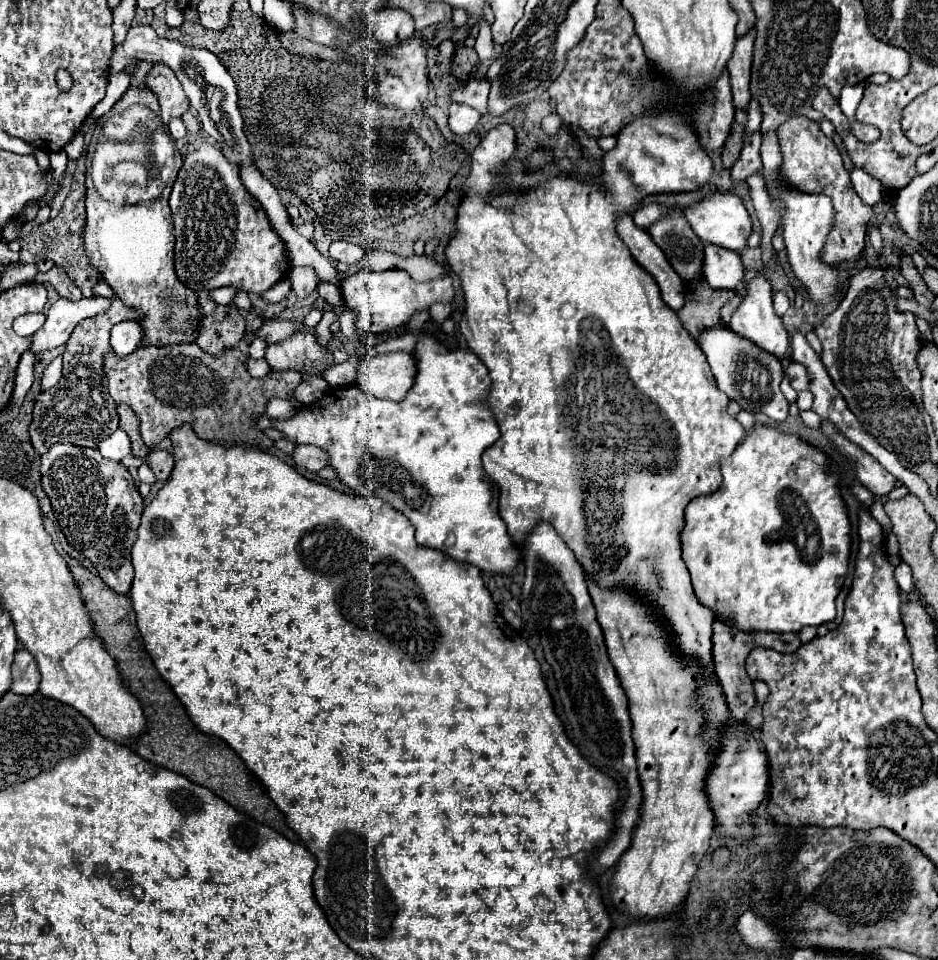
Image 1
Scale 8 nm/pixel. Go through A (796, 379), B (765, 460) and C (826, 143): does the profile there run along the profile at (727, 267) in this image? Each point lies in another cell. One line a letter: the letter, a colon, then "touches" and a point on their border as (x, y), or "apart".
A: apart
B: apart
C: apart

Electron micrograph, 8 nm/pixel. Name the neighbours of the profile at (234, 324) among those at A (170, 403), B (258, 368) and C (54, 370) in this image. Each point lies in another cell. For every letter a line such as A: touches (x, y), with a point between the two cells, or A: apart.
A: touches (209, 353)
B: apart
C: apart

